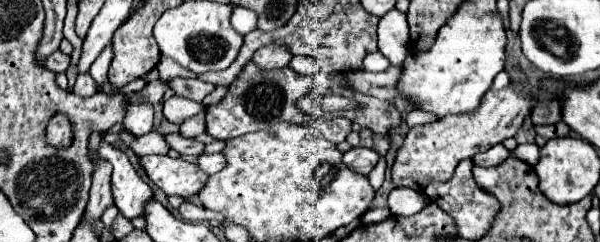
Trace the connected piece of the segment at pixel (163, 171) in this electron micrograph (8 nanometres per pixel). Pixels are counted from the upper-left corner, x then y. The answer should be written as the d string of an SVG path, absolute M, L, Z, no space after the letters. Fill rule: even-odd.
M161 154L139 156L139 164L147 176L167 194L191 198L205 184L207 176L195 164L185 162L183 158L171 158Z

